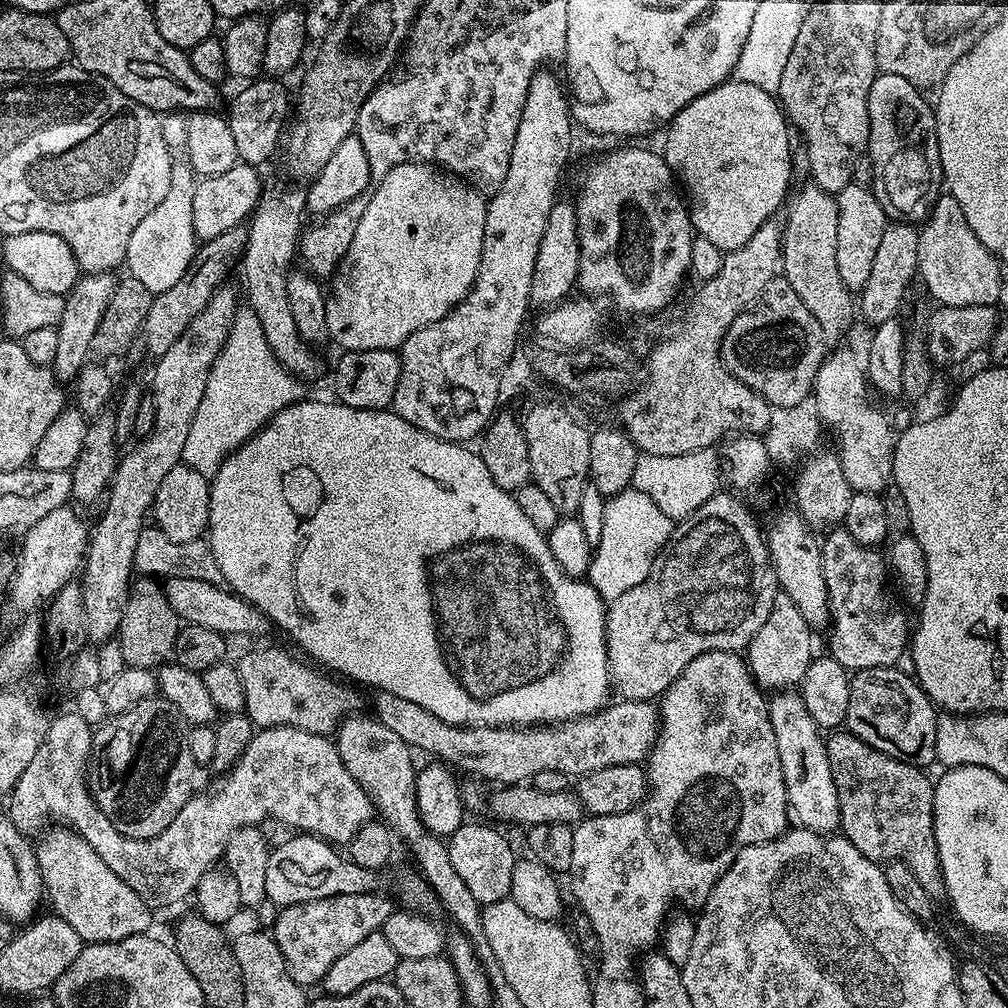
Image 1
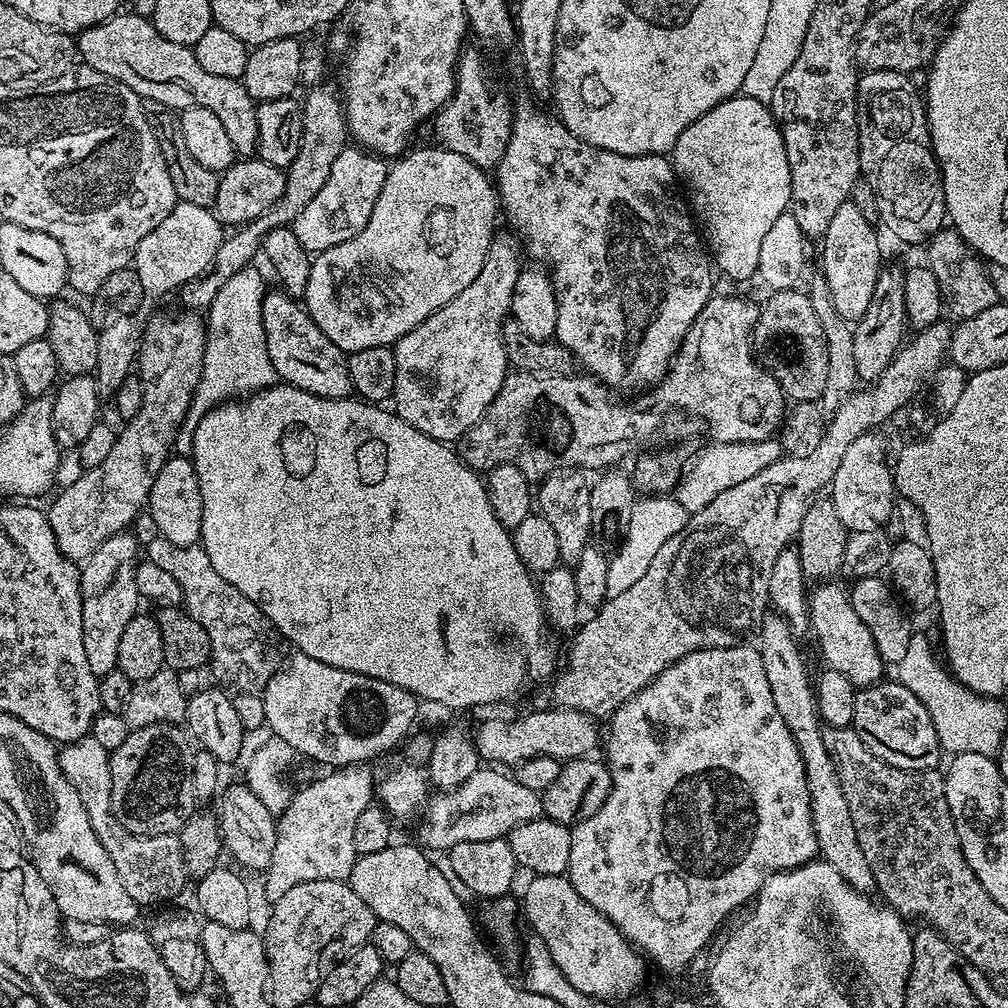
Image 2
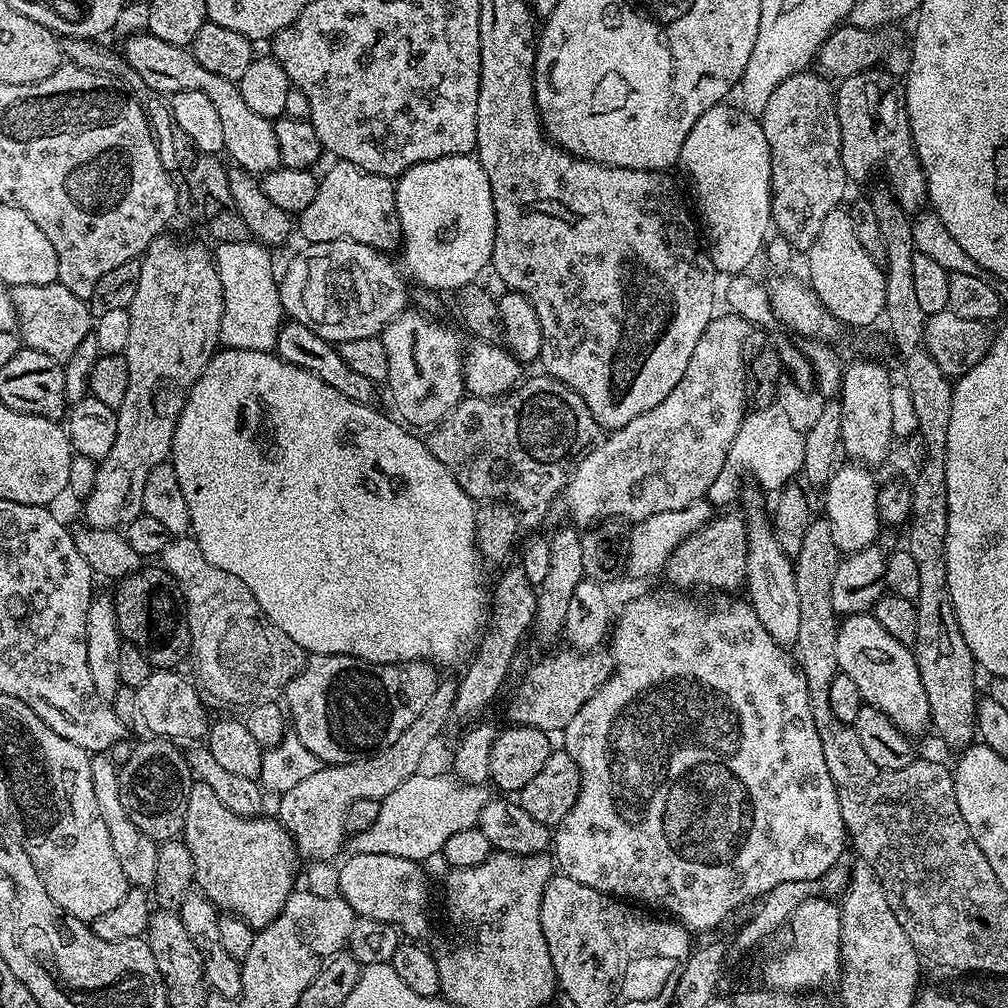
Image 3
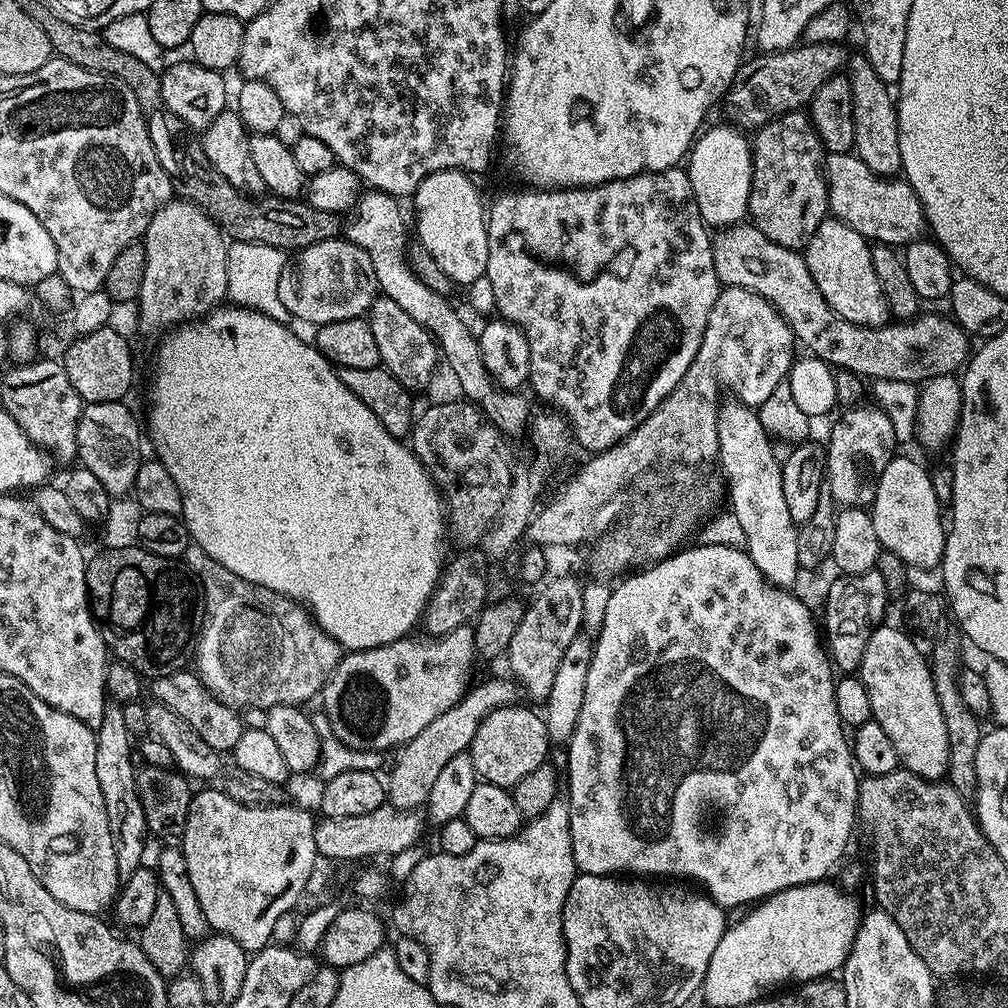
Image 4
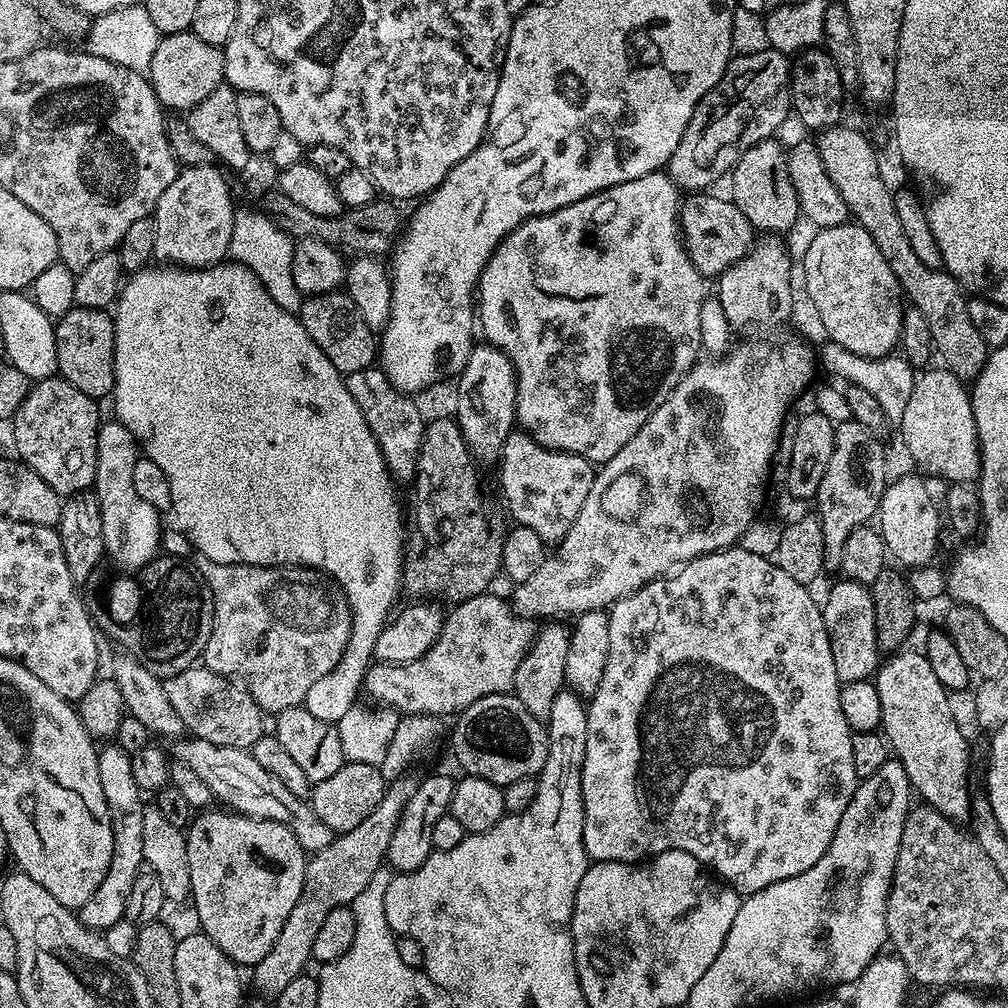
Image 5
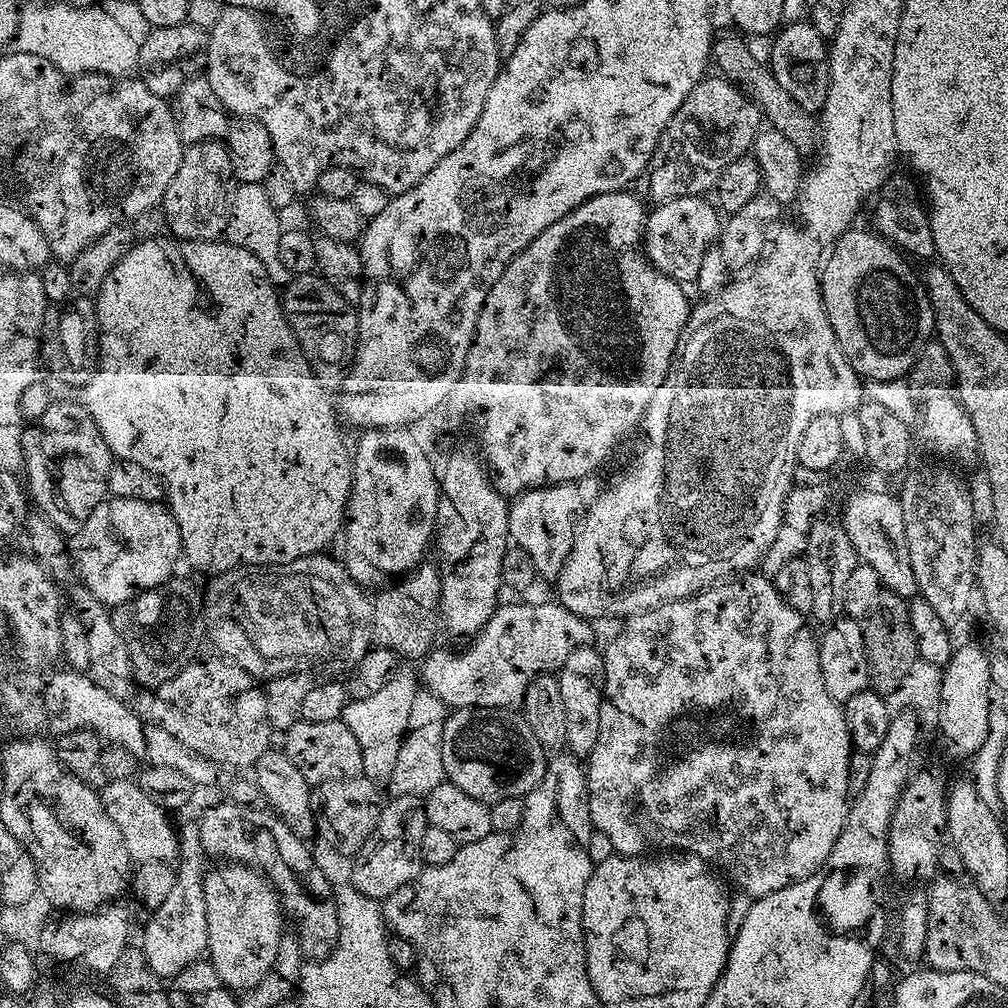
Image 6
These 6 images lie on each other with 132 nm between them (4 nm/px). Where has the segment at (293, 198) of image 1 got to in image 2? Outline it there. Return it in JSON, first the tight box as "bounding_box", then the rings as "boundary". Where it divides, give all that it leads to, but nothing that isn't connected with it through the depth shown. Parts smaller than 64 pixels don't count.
{"bounding_box":[262,290,353,400],"boundary":[[[283,290],[265,291],[262,302],[262,330],[266,330],[266,350],[277,377],[283,383],[298,390],[306,390],[315,396],[343,400],[353,395],[348,357],[310,318],[293,297]]]}

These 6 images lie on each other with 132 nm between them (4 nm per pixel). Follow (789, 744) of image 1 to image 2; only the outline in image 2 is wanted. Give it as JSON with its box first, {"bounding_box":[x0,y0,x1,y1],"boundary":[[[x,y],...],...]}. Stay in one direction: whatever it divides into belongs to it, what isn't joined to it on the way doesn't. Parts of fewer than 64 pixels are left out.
{"bounding_box":[758,614,876,893],"boundary":[[[768,614],[760,621],[759,636],[758,651],[762,658],[762,670],[766,670],[766,682],[770,682],[774,706],[778,706],[778,714],[782,714],[782,722],[786,722],[804,763],[812,825],[819,855],[827,864],[834,866],[838,874],[842,874],[842,878],[850,887],[858,892],[871,893],[875,889],[876,879],[866,862],[866,854],[862,854],[858,846],[858,834],[854,834],[850,808],[846,806],[846,796],[840,789],[832,759],[822,746],[822,721],[816,715],[814,684],[810,676],[808,680],[808,668],[800,657],[797,633],[793,632],[792,627],[782,617]]]}

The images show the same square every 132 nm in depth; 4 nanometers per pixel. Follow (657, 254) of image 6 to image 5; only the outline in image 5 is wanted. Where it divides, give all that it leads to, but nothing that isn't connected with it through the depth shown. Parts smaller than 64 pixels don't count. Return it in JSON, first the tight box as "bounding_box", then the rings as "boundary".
{"bounding_box":[680,194,754,278],"boundary":[[[692,194],[681,203],[680,230],[684,249],[701,276],[719,278],[729,266],[737,264],[748,253],[754,243],[754,229],[746,214],[742,214],[731,199],[708,195],[712,194]]]}

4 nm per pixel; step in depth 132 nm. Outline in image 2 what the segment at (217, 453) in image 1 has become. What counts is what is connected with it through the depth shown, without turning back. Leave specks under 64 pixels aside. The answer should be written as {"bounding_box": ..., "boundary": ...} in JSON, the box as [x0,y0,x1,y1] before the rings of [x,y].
{"bounding_box":[173,266,278,455],"boundary":[[[249,266],[226,278],[226,286],[218,290],[214,302],[206,310],[206,346],[200,381],[187,408],[186,418],[175,434],[173,449],[177,455],[191,455],[194,430],[198,422],[217,404],[243,398],[249,393],[271,388],[278,377],[266,350],[266,330],[262,330],[262,302],[266,285]]]}

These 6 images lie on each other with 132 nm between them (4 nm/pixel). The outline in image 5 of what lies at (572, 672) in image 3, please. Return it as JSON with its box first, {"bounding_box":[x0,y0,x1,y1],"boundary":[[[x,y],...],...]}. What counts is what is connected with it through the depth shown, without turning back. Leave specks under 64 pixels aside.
{"bounding_box":[251,774,417,998],"boundary":[[[405,774],[391,781],[384,789],[384,797],[380,805],[373,810],[366,822],[354,826],[354,830],[333,835],[330,846],[311,853],[307,857],[308,865],[302,882],[302,894],[298,902],[294,902],[294,910],[290,910],[290,918],[282,926],[270,954],[262,958],[251,969],[252,984],[260,996],[274,998],[286,990],[294,978],[305,975],[307,964],[312,960],[314,938],[318,930],[322,930],[322,922],[326,922],[326,914],[335,908],[350,906],[358,894],[370,883],[376,871],[385,863],[390,846],[390,838],[394,838],[394,830],[402,818],[402,810],[410,798],[414,798],[417,777]]]}

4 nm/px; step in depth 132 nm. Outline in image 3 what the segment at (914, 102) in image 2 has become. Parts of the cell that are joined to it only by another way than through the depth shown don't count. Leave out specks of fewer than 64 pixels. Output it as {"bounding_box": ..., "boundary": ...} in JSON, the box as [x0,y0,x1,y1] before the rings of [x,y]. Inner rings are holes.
{"bounding_box":[835,67,929,214],"boundary":[[[879,67],[854,74],[835,85],[838,126],[842,130],[842,166],[849,181],[864,180],[875,168],[884,168],[896,201],[909,214],[919,214],[929,207],[926,174],[919,162],[904,164],[914,156],[904,84]],[[888,120],[888,132],[876,132],[876,123]]]}

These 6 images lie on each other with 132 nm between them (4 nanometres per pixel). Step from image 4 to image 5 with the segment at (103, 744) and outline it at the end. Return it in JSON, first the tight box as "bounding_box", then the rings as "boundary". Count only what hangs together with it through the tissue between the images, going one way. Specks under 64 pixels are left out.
{"bounding_box":[78,742,146,930],"boundary":[[[108,742],[98,752],[98,774],[102,782],[102,794],[110,810],[110,826],[114,834],[114,854],[110,858],[110,866],[106,870],[106,878],[98,882],[98,890],[78,909],[81,922],[93,930],[112,928],[124,920],[126,898],[130,898],[130,890],[134,887],[134,878],[145,867],[142,850],[142,818],[146,807],[138,783],[131,774],[131,755],[125,748],[115,742]]]}

